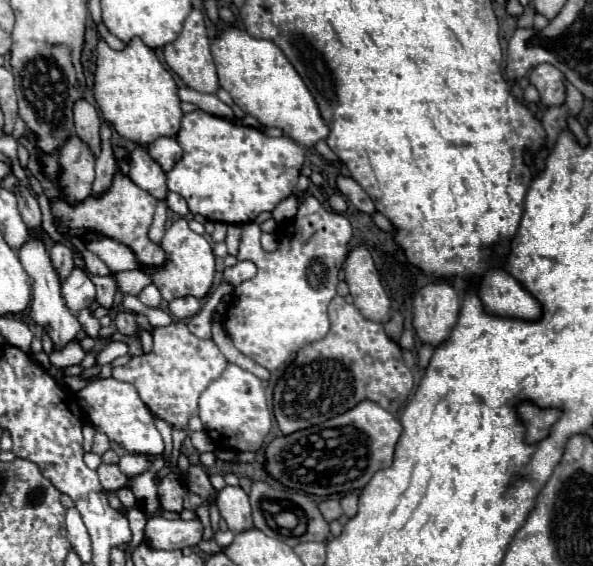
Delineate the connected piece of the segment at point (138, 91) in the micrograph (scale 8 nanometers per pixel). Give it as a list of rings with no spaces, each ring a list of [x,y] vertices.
[[[134,37],[122,51],[110,49],[106,41],[100,39],[94,77],[94,99],[104,121],[114,127],[120,137],[144,147],[158,137],[176,137],[182,119],[176,83],[170,71],[158,61],[156,53],[138,37]]]

